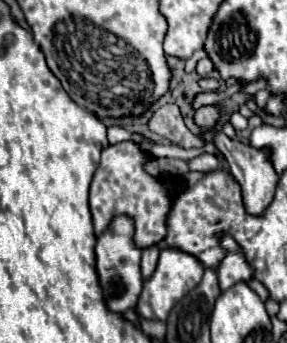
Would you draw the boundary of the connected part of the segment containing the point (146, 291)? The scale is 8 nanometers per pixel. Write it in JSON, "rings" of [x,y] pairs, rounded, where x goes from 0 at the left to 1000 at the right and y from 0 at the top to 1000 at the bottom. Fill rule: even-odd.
{"rings":[[[606,720],[557,726],[551,778],[544,778],[537,802],[516,819],[502,819],[502,843],[495,843],[488,878],[474,889],[474,907],[509,930],[578,936],[578,924],[585,924],[592,901],[606,895],[606,883],[620,872],[634,872],[655,848],[669,848],[697,825],[704,796],[711,796],[711,778],[704,778],[704,767],[690,767],[690,755],[676,755],[676,743],[648,743],[641,732],[620,732]]]}

